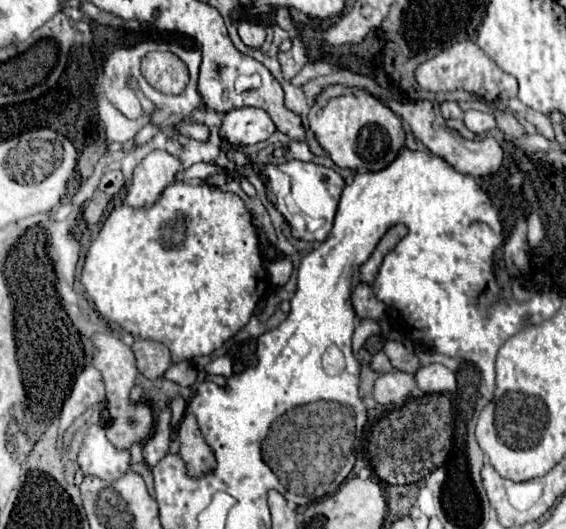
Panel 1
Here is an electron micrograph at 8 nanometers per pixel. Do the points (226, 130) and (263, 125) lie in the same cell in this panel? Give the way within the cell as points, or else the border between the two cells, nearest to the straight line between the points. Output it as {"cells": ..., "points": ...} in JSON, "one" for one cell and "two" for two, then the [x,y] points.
{"cells":"one","points":[[237,117],[254,117]]}

